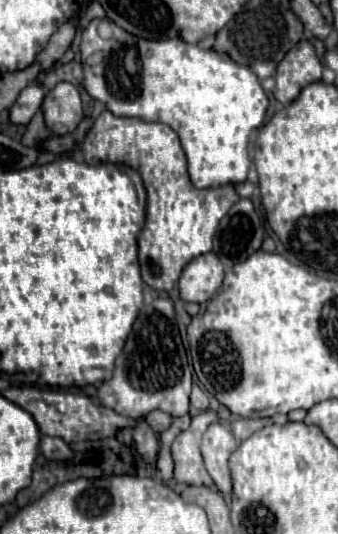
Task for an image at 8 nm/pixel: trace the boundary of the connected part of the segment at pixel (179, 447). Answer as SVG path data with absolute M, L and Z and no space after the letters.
M209 409L201 411L191 419L191 427L175 437L171 445L171 455L175 461L175 473L173 473L175 481L187 483L187 485L213 487L213 481L203 467L203 459L199 451L201 437L213 421L217 421L215 411L209 411Z

